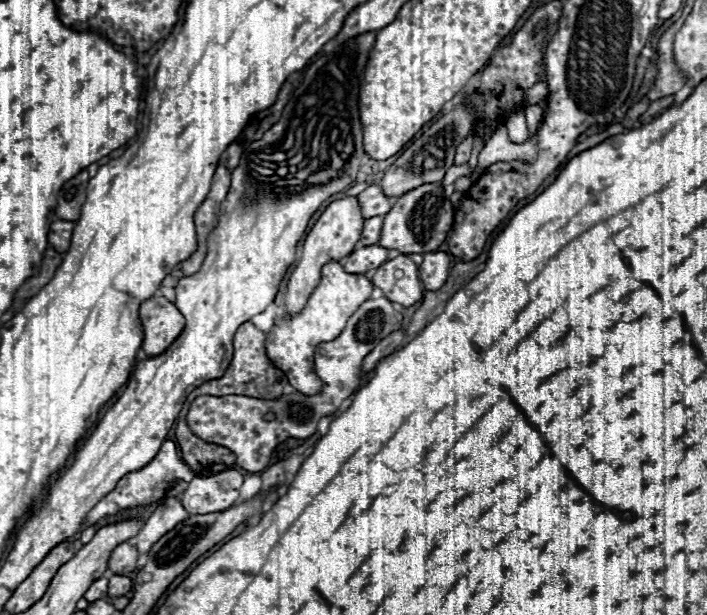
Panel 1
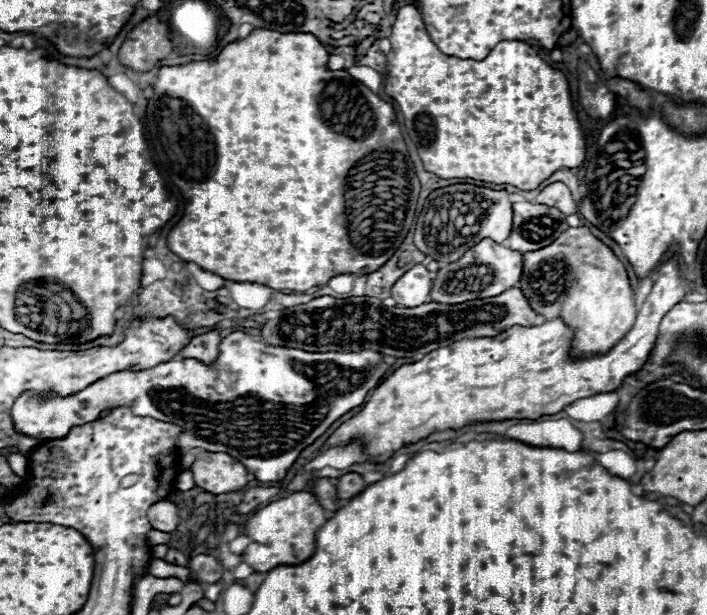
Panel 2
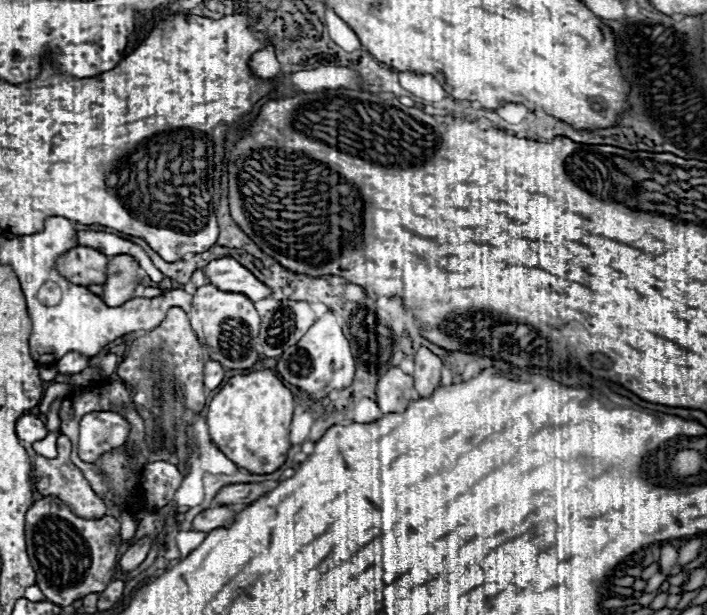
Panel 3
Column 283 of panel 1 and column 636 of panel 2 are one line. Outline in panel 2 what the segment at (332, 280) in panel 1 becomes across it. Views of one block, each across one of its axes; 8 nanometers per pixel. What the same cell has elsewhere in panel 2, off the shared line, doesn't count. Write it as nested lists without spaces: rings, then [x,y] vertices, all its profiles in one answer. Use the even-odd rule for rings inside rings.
[[[674,254],[654,270],[654,288],[650,296],[644,300],[644,304],[640,306],[640,312],[636,316],[632,330],[614,348],[610,348],[602,356],[596,354],[586,360],[570,360],[568,350],[570,350],[572,332],[562,324],[560,318],[544,322],[540,326],[532,326],[532,328],[514,326],[500,338],[468,338],[468,340],[454,342],[446,348],[432,350],[422,360],[414,364],[402,364],[400,368],[386,374],[384,380],[372,390],[370,400],[364,404],[364,408],[356,416],[340,424],[334,430],[334,434],[324,442],[322,450],[344,446],[350,442],[362,442],[366,460],[384,464],[396,450],[400,450],[402,446],[414,444],[430,436],[432,432],[460,430],[472,422],[540,418],[544,414],[560,412],[566,404],[572,404],[572,400],[594,396],[600,392],[612,392],[622,384],[624,376],[642,368],[650,350],[654,348],[660,320],[674,304],[680,302],[682,296],[684,296],[684,280],[678,274],[678,258]]]

